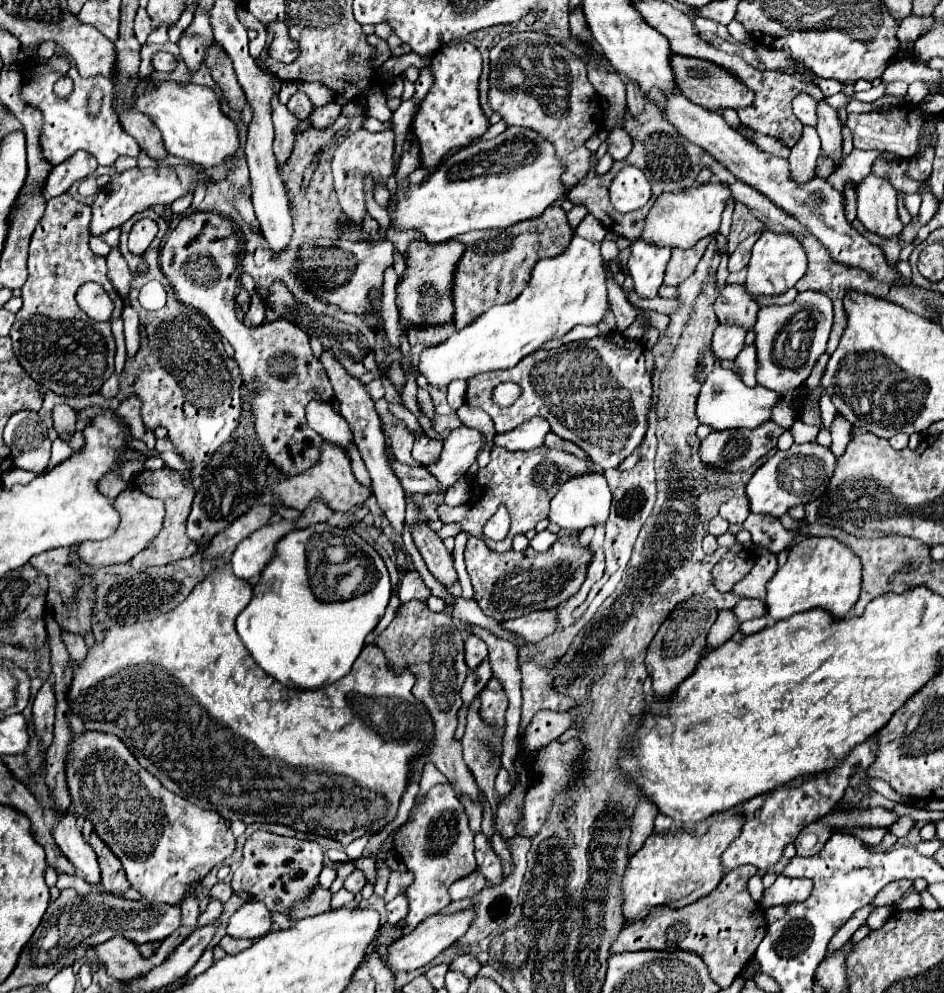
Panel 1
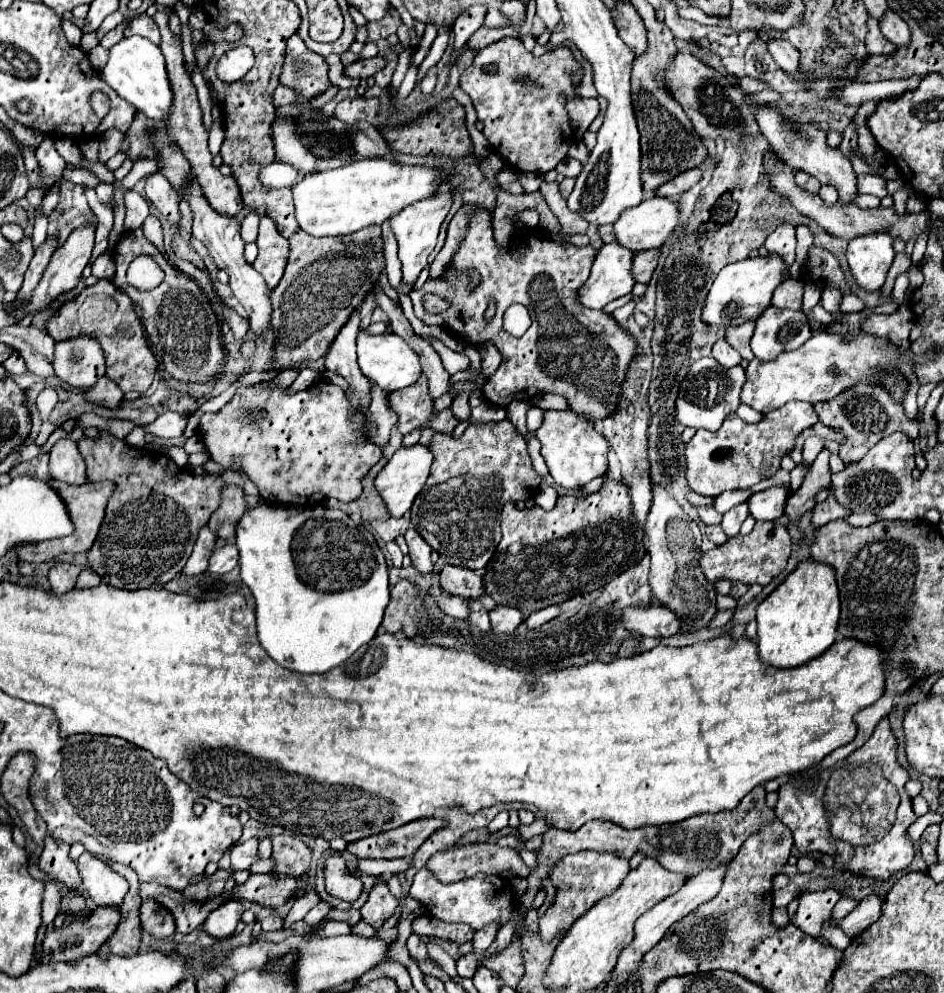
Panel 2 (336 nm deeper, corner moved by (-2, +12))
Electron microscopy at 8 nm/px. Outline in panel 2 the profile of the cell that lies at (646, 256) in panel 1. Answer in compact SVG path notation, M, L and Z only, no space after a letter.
M618 241L600 247L588 283L580 289L580 301L586 307L602 309L610 301L626 295L636 285L632 275L634 251L622 247Z

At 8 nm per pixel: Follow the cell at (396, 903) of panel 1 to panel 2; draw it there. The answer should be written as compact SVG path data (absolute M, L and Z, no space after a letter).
M414 933L408 937L408 951L410 951L412 959L416 959L416 961L424 961L424 959L428 959L426 943L424 943L418 935L414 935Z

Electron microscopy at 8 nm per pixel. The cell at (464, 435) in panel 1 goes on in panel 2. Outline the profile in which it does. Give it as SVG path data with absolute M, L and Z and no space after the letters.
M414 445L414 447L400 447L392 459L388 461L388 465L380 471L380 475L376 477L376 487L380 491L380 495L384 497L384 503L390 511L392 517L400 517L404 515L414 499L418 497L418 493L424 489L426 479L430 477L430 467L434 463L434 455L432 449L426 445Z

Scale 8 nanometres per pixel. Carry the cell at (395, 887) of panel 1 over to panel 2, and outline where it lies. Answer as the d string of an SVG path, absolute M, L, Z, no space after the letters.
M474 843L474 845L464 845L464 847L452 847L446 851L438 851L434 853L428 863L426 869L440 881L440 883L456 883L464 877L472 877L476 873L484 873L484 875L496 875L502 871L514 871L518 877L528 877L530 875L530 867L520 859L516 849L500 849L492 843Z

